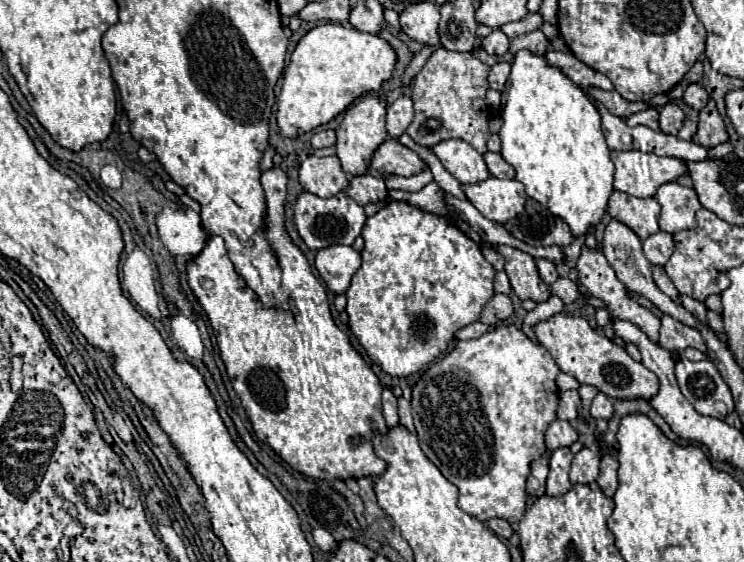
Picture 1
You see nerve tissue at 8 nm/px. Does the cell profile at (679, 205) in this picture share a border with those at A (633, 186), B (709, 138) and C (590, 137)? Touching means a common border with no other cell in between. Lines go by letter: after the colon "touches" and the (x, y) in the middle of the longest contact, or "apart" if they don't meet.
A: touches (663, 184)
B: apart
C: apart

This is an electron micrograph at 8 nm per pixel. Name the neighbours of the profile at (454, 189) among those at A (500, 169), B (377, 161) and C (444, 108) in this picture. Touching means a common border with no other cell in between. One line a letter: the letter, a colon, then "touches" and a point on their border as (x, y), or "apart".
A: apart
B: touches (412, 150)
C: touches (416, 142)

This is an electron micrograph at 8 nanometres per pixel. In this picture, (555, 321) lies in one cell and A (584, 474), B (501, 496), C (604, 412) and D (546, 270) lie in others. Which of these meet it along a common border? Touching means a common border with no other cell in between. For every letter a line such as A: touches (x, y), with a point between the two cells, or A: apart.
A: apart
B: touches (550, 354)
C: touches (606, 395)
D: apart

